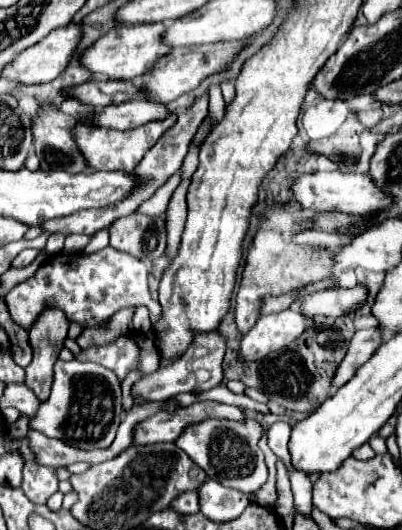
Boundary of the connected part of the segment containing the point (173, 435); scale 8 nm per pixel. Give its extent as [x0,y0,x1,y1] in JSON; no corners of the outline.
[135,402,247,444]

